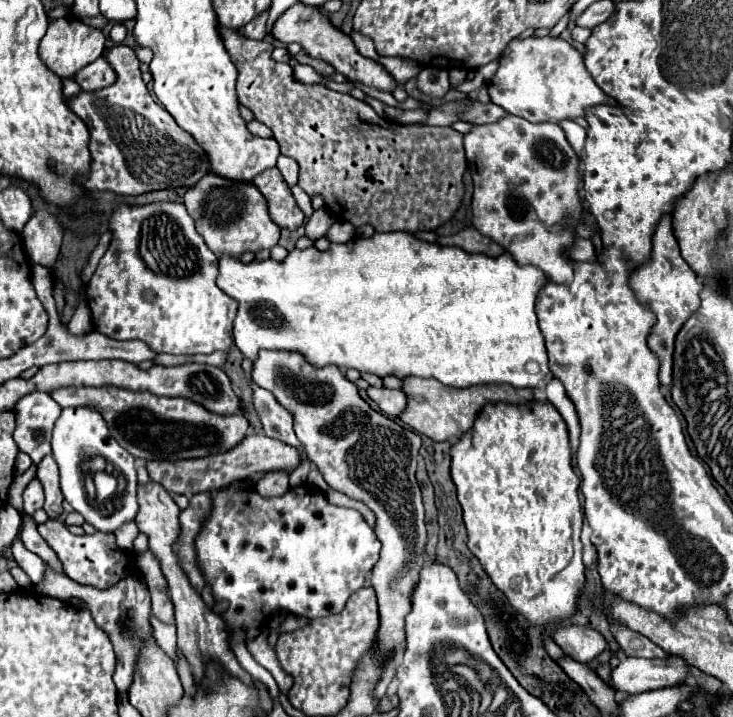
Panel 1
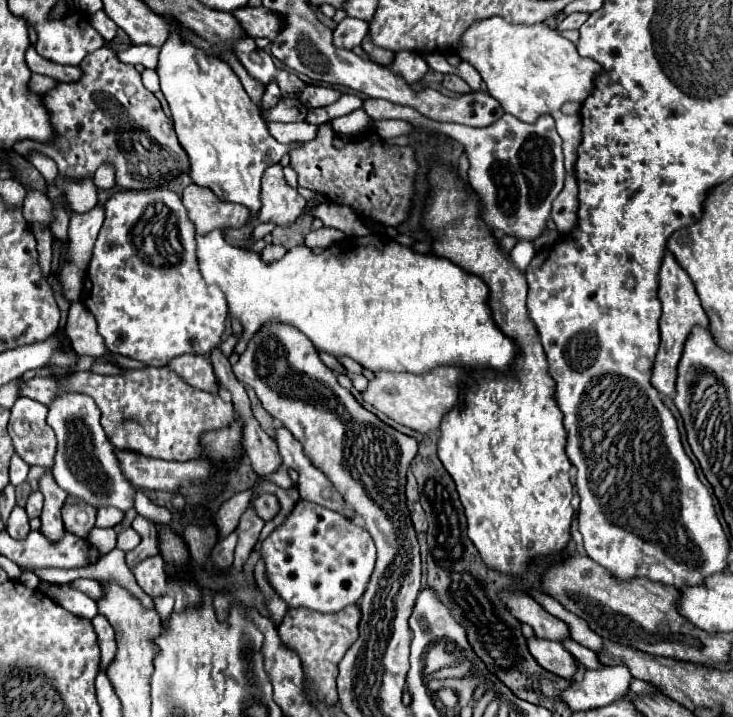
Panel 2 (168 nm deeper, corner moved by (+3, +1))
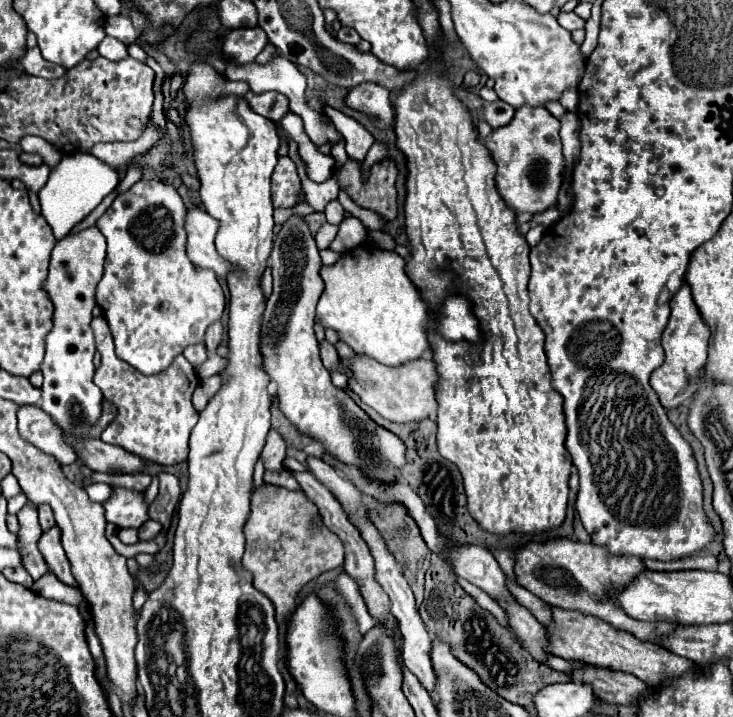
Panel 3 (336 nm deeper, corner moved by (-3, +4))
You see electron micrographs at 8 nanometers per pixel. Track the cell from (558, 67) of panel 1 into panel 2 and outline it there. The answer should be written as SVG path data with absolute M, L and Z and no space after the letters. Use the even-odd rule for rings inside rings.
M490 17L472 25L460 43L460 59L470 61L488 85L488 93L510 113L526 123L540 115L560 111L568 101L584 103L594 91L594 79L600 75L598 63L576 53L574 43L564 39L546 23L512 25L500 17Z

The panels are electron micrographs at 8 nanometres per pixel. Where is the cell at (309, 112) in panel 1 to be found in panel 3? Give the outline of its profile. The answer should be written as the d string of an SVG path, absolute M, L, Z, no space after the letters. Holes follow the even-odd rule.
M348 160L342 170L334 172L340 186L350 194L350 198L366 208L376 212L384 222L396 218L396 164L392 160L384 160L372 166L368 184L362 182L360 162Z

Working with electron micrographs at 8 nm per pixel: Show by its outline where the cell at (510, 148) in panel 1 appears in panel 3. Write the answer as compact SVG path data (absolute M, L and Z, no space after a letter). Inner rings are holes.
M524 104L514 120L490 136L486 146L494 154L494 162L498 166L498 192L504 202L516 212L544 212L552 204L556 204L556 196L562 182L562 142L560 142L560 120L554 118L544 106L528 106Z

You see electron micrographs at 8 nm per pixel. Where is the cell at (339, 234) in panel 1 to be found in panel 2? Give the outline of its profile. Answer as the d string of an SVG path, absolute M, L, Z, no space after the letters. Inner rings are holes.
M322 227L322 229L316 229L316 231L310 231L306 235L306 245L308 247L330 247L338 241L342 241L346 235L334 227Z

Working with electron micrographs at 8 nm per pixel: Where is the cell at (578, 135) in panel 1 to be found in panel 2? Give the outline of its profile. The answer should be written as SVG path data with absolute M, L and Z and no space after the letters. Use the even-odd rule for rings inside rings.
M562 115L556 120L558 135L564 141L564 159L566 159L566 173L574 175L576 167L576 149L582 140L582 122L578 115Z

